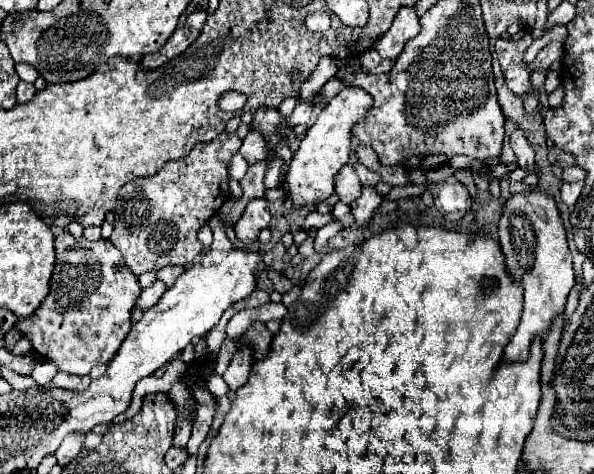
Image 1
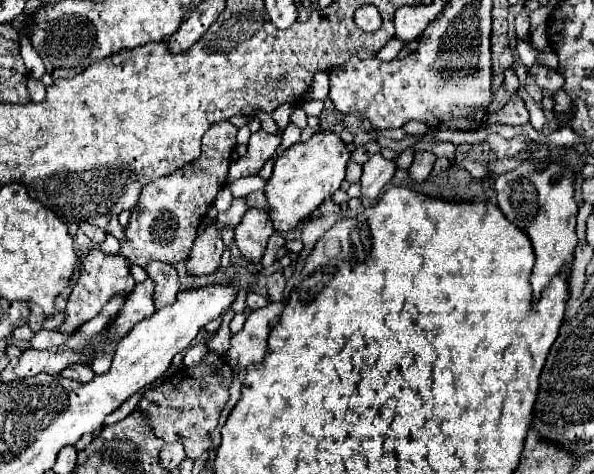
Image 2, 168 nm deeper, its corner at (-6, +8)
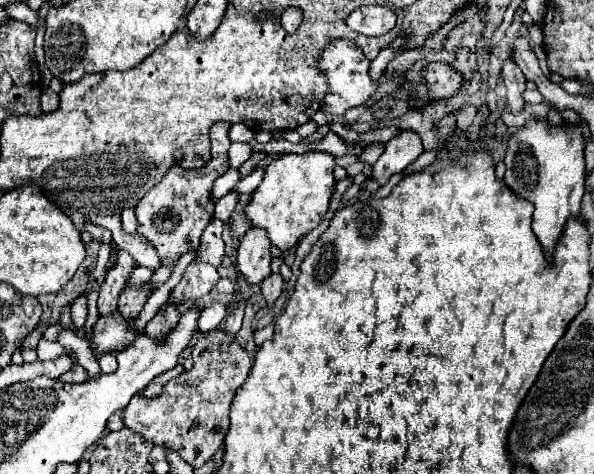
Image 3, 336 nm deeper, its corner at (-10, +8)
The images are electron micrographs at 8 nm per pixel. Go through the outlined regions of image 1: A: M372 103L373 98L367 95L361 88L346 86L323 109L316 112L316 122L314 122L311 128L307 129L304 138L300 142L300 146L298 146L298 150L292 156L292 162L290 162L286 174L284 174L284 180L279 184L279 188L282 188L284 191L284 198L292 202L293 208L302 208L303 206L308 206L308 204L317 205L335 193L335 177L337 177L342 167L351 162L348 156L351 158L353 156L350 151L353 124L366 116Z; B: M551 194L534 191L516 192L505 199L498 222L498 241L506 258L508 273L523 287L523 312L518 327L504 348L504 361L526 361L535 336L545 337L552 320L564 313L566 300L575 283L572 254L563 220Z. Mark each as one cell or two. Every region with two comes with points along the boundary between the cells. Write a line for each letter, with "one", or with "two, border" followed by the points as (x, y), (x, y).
A: one
B: one

